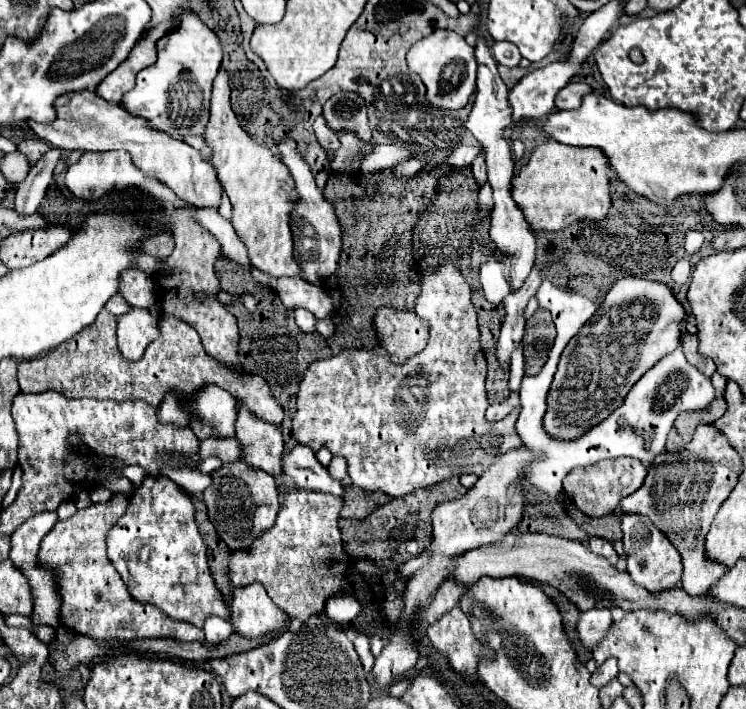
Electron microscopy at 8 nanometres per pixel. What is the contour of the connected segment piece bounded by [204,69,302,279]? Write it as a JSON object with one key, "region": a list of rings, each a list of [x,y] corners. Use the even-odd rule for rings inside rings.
{"region":[[[220,69],[210,105],[210,121],[204,133],[208,147],[212,149],[210,163],[216,167],[218,179],[230,197],[232,203],[232,225],[236,235],[248,249],[248,257],[252,267],[262,273],[278,279],[278,277],[302,277],[300,265],[292,257],[292,231],[290,231],[290,215],[292,207],[298,203],[298,193],[294,187],[294,179],[288,167],[274,157],[274,153],[266,147],[260,147],[248,133],[240,127],[232,107],[230,107],[230,79],[224,69]]]}

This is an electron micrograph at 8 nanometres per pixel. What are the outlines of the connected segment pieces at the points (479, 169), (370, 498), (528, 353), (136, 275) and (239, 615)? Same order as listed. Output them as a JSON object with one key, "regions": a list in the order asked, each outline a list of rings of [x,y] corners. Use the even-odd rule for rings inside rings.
{"regions":[[[[480,153],[474,163],[472,163],[472,173],[474,173],[474,179],[476,183],[482,187],[486,183],[486,161],[484,161],[484,153]]],[[[362,491],[362,493],[356,493],[356,497],[344,501],[344,509],[342,509],[340,515],[346,517],[346,519],[366,519],[372,511],[386,505],[388,501],[390,501],[390,497],[384,495],[384,493]]],[[[538,309],[528,321],[526,321],[526,333],[524,333],[524,359],[526,359],[526,375],[536,375],[544,367],[548,353],[552,349],[556,337],[554,321],[546,309]]],[[[140,269],[124,271],[120,275],[120,293],[128,301],[130,307],[148,309],[150,305],[156,303],[154,281],[146,273],[142,273]]],[[[250,583],[248,587],[234,589],[230,613],[234,631],[248,639],[262,637],[290,623],[288,615],[272,603],[260,583]]]]}

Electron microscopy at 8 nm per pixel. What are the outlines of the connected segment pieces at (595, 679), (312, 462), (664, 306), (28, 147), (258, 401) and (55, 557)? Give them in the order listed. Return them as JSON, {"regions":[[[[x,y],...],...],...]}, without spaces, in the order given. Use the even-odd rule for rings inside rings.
{"regions":[[[[608,659],[606,663],[602,663],[602,665],[596,669],[596,673],[592,673],[590,683],[600,689],[600,687],[604,687],[608,681],[612,681],[616,675],[618,675],[618,663],[616,663],[616,659]]],[[[296,445],[296,449],[284,455],[284,491],[290,489],[322,491],[344,497],[344,485],[330,479],[328,469],[320,465],[314,451],[304,445]]],[[[624,277],[614,283],[608,291],[604,303],[598,307],[596,315],[578,331],[576,337],[566,345],[558,371],[554,375],[550,393],[548,393],[548,411],[544,415],[544,429],[556,439],[578,439],[588,429],[604,421],[614,409],[618,409],[632,389],[632,385],[662,357],[672,353],[682,335],[682,321],[686,321],[688,313],[678,303],[674,291],[658,281],[644,281],[634,277]]],[[[24,139],[20,145],[18,145],[18,151],[24,153],[28,157],[28,161],[34,165],[44,153],[50,151],[50,145],[46,141],[40,141],[40,139]]],[[[102,311],[92,327],[86,327],[60,347],[48,351],[46,355],[18,363],[18,383],[21,392],[25,392],[21,379],[50,379],[48,389],[54,389],[70,399],[82,397],[98,397],[98,399],[114,399],[114,401],[130,401],[142,399],[160,407],[166,393],[174,393],[178,401],[190,401],[202,387],[218,385],[226,389],[236,401],[246,403],[248,409],[254,411],[258,419],[264,419],[276,427],[280,427],[284,419],[282,407],[276,403],[270,385],[260,375],[238,373],[228,365],[212,359],[202,343],[198,333],[184,321],[174,315],[162,315],[158,329],[160,337],[148,345],[148,351],[138,361],[124,359],[118,343],[116,343],[116,315]]],[[[116,493],[108,503],[94,503],[82,511],[76,511],[70,519],[58,521],[54,529],[42,541],[42,555],[46,555],[46,567],[56,573],[60,593],[62,593],[62,611],[60,621],[68,629],[88,635],[96,641],[134,641],[134,639],[152,639],[152,637],[170,637],[178,641],[202,641],[204,631],[170,619],[158,607],[150,603],[138,603],[130,597],[122,577],[112,567],[106,557],[106,533],[112,525],[124,515],[128,507],[128,497]]]]}

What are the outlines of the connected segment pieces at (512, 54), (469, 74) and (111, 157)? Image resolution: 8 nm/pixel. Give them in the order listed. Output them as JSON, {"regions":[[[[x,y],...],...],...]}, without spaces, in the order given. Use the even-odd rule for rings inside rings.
{"regions":[[[[500,41],[500,43],[494,43],[492,47],[492,57],[500,63],[500,65],[506,65],[506,67],[516,67],[522,59],[518,47],[514,47],[512,43],[508,41]]],[[[436,29],[432,35],[418,41],[408,51],[408,67],[422,77],[428,89],[428,101],[440,109],[462,109],[476,89],[478,63],[474,47],[470,47],[462,35],[448,29]]],[[[106,151],[106,153],[84,153],[78,163],[70,165],[66,171],[66,187],[68,191],[84,201],[96,201],[112,191],[126,189],[142,189],[146,183],[146,175],[134,167],[130,155],[126,151]]]]}

